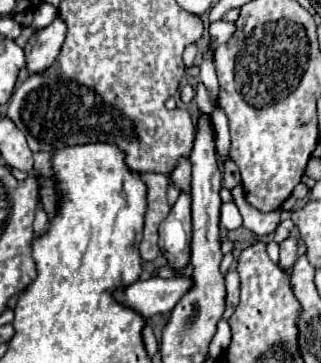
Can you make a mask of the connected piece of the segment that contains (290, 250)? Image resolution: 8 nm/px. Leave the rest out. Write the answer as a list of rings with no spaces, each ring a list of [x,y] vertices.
[[[289,236],[289,238],[285,238],[281,244],[279,244],[279,266],[281,268],[289,268],[289,266],[293,266],[295,264],[295,260],[299,258],[297,256],[297,238],[293,238],[293,236]]]

